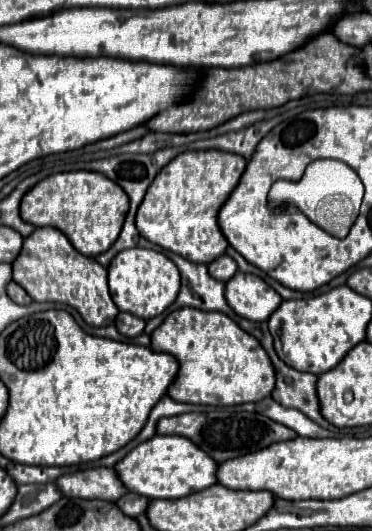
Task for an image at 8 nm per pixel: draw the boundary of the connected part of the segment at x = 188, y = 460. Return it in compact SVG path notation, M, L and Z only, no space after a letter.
M155 434L147 442L137 444L113 468L127 492L135 492L135 494L139 492L141 496L147 498L183 498L191 492L199 492L217 482L215 478L217 462L211 462L211 458L203 454L203 450L191 446L187 438L179 438L179 436Z

